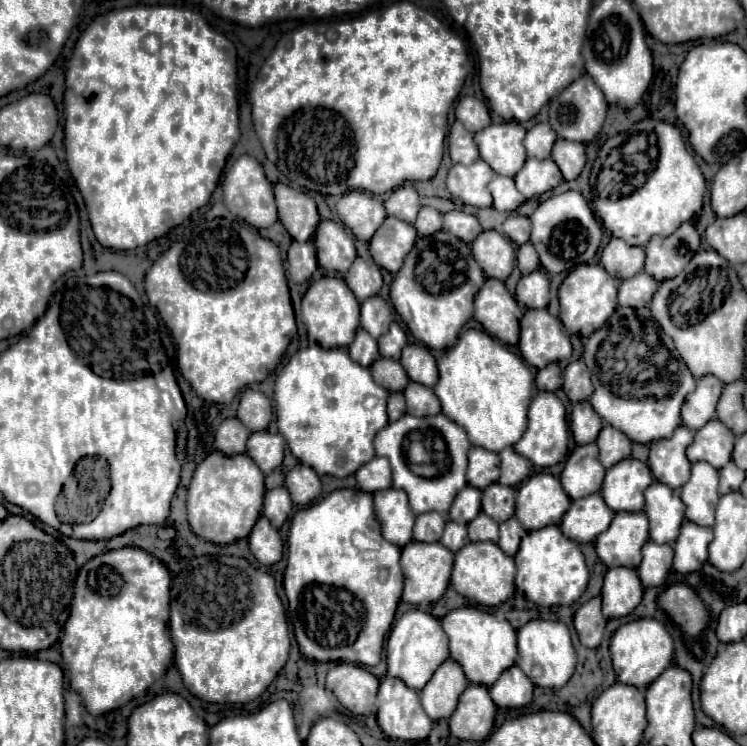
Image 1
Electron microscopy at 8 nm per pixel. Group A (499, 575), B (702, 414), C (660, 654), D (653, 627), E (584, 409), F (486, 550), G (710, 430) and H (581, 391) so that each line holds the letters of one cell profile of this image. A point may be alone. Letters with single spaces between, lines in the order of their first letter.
A F
B
C D
E
G
H

